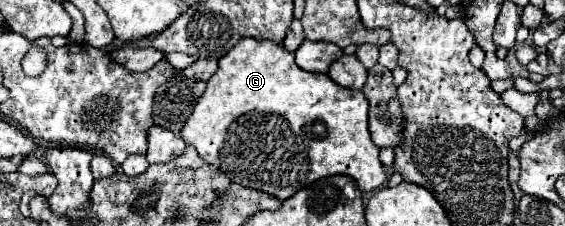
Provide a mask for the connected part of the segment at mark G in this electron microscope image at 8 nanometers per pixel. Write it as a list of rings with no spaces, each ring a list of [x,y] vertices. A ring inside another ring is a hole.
[[[244,38],[234,50],[222,56],[220,68],[206,82],[206,90],[182,126],[180,136],[232,182],[266,192],[278,200],[286,200],[308,184],[336,174],[350,176],[362,192],[380,188],[386,182],[384,166],[378,158],[380,150],[368,132],[368,102],[364,94],[334,84],[326,74],[300,70],[294,54],[286,52],[282,44]]]

